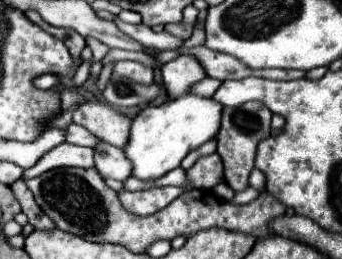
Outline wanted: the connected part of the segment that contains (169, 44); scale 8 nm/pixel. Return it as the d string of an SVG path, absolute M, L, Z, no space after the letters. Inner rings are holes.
M116 17L115 24L123 33L129 35L147 48L155 48L157 51L161 51L161 49L177 49L177 47L183 45L183 39L179 39L179 37L167 33L167 31L156 33L150 27L142 23L139 25L132 25Z

